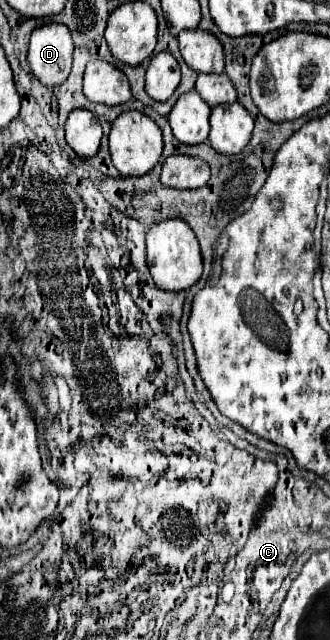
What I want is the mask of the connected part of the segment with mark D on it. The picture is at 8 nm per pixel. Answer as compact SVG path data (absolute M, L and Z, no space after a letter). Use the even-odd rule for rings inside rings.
M43 24L29 38L27 62L43 86L61 86L71 72L73 40L65 24Z

